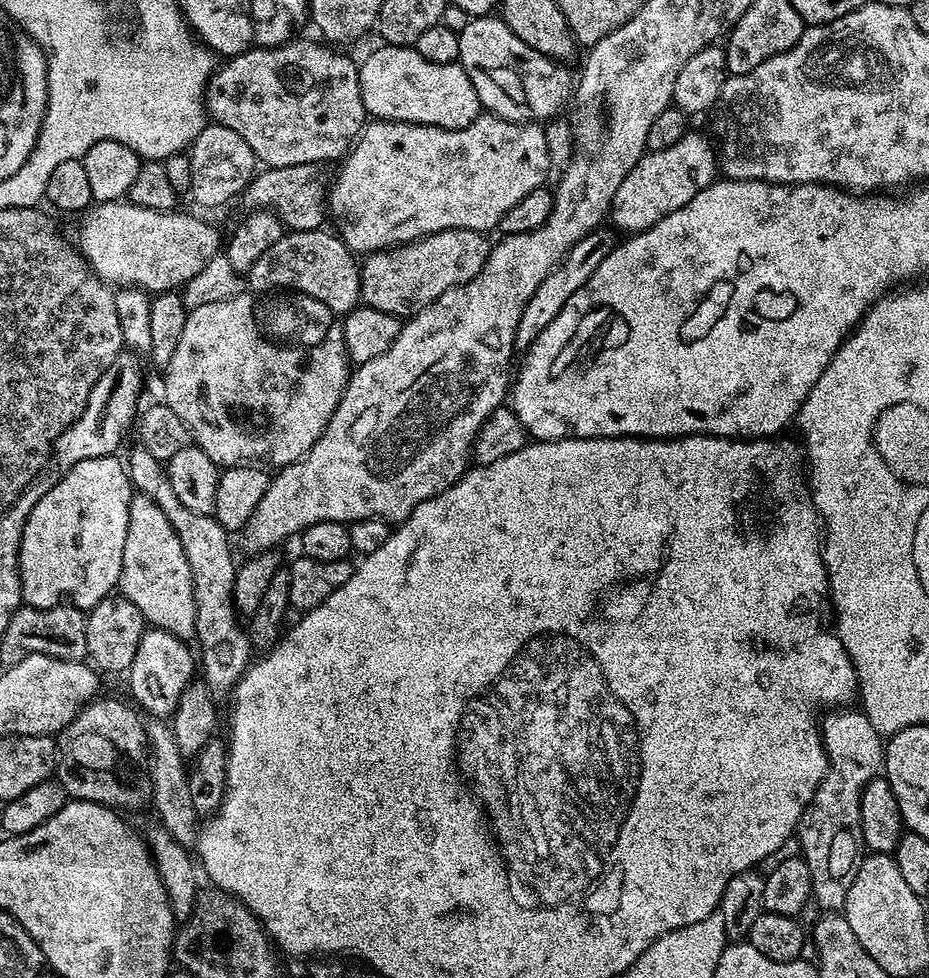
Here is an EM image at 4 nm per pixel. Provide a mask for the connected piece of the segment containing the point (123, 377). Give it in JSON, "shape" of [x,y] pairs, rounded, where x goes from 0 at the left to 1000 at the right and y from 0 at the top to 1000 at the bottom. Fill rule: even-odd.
{"shape":[[[135,358],[114,374],[110,387],[101,391],[101,399],[97,399],[97,407],[88,419],[88,423],[69,443],[60,449],[56,458],[55,473],[60,474],[61,484],[68,485],[84,472],[93,472],[97,468],[112,468],[128,463],[129,452],[138,441],[143,441],[152,420],[151,400],[155,397],[155,376],[151,373],[152,365],[145,359]]]}

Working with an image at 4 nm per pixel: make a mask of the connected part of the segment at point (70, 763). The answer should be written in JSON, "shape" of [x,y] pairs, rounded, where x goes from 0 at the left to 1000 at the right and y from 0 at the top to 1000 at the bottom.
{"shape":[[[104,714],[59,754],[58,793],[76,817],[101,820],[122,828],[160,825],[164,797],[159,746],[156,737],[151,737],[146,730],[147,725],[138,720]]]}

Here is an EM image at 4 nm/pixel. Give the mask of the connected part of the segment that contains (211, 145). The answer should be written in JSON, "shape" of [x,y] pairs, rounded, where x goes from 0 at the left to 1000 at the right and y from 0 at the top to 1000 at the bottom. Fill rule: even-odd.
{"shape":[[[231,125],[221,126],[213,141],[205,148],[207,161],[207,190],[205,200],[208,200],[220,213],[237,213],[244,204],[259,199],[278,175],[278,165],[273,153],[243,129]]]}

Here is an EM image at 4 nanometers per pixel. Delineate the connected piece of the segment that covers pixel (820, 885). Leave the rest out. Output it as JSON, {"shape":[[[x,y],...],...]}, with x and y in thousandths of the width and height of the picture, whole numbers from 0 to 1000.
{"shape":[[[896,726],[886,733],[883,753],[887,756],[891,786],[876,816],[871,820],[870,827],[863,832],[859,848],[861,870],[865,880],[872,885],[874,915],[877,923],[883,923],[887,930],[907,929],[911,914],[915,914],[915,905],[919,903],[919,894],[924,894],[924,885],[931,877],[932,868],[926,844],[928,808],[941,794],[948,792],[952,783],[953,758],[947,748],[941,746],[941,742],[936,742],[936,734],[932,734],[930,727],[913,727],[917,726]]]}

